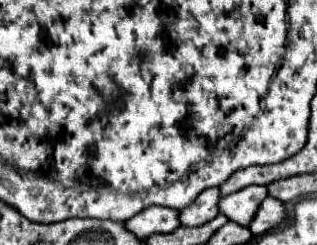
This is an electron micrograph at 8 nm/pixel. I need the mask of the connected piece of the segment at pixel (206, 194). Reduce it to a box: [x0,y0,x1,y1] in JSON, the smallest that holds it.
[181,190,221,226]

